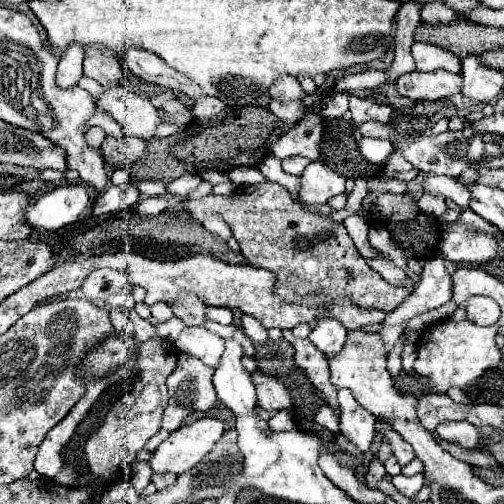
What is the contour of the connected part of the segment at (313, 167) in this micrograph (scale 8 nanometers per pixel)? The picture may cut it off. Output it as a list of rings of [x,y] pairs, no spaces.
[[[324,161],[310,163],[300,179],[300,199],[308,205],[324,205],[330,197],[346,191],[346,177],[330,169]]]

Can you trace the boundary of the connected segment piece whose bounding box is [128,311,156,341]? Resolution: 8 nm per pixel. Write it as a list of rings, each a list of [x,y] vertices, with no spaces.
[[[130,311],[128,317],[130,317],[130,321],[134,323],[134,337],[136,337],[138,341],[148,341],[148,339],[154,339],[154,337],[156,337],[156,331],[154,331],[154,327],[150,325],[150,321],[138,317],[136,311]]]

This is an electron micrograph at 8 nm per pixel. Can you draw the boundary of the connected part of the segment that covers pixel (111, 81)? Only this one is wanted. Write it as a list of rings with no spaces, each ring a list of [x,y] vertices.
[[[86,49],[84,57],[84,73],[96,79],[100,85],[116,85],[122,81],[122,67],[114,53],[106,53],[106,49]]]

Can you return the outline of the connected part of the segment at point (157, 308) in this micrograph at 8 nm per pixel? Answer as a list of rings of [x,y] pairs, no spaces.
[[[157,302],[151,305],[150,310],[151,315],[156,318],[158,322],[165,322],[174,316],[171,307],[163,302]]]

